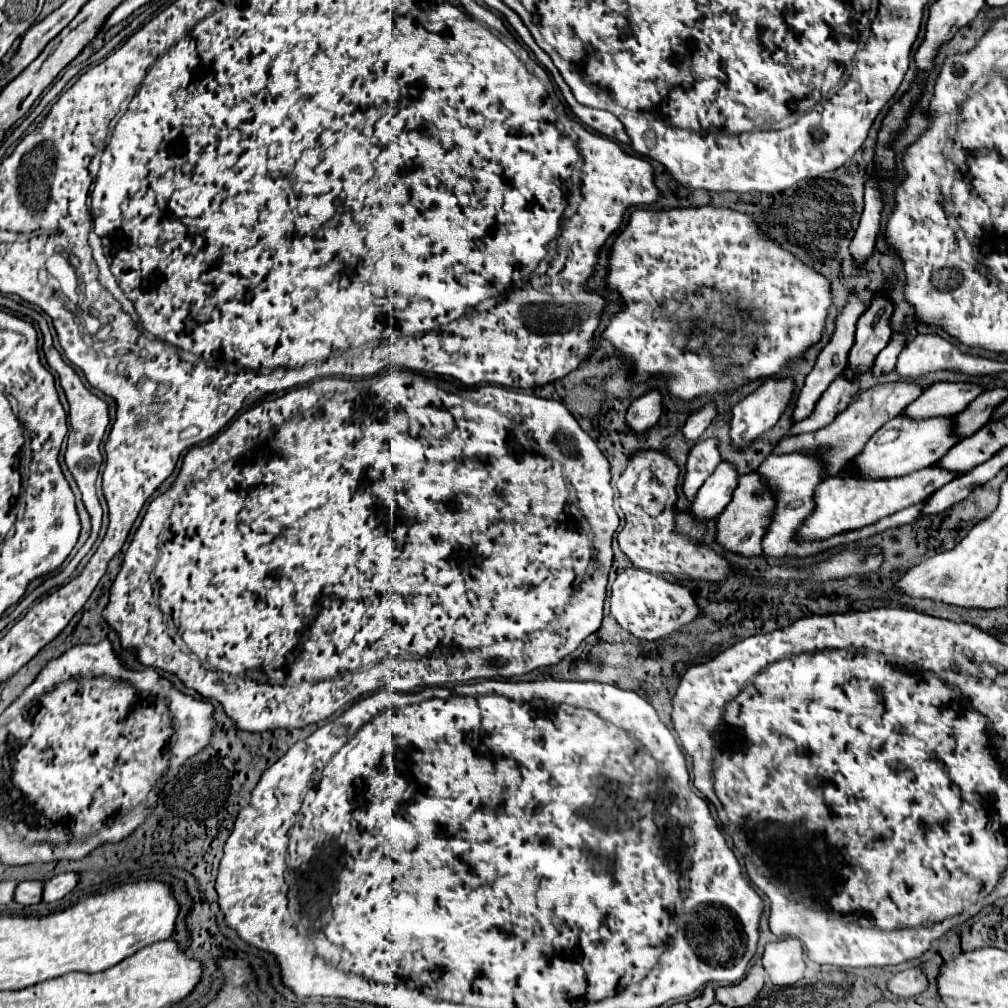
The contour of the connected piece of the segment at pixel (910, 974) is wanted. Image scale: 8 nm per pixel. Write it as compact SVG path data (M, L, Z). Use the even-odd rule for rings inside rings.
M908 968L898 972L890 982L888 990L896 996L916 996L928 988L928 976L922 968Z

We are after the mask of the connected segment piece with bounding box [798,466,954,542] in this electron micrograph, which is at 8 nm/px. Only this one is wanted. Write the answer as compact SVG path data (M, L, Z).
M934 466L892 480L854 480L842 470L838 476L826 478L824 484L818 484L818 492L814 492L814 512L810 512L802 522L802 528L798 528L798 540L828 540L830 536L876 524L894 512L924 502L952 478L952 472Z

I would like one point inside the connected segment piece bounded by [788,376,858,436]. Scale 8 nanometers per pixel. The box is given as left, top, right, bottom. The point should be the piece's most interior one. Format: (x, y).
(837, 397)

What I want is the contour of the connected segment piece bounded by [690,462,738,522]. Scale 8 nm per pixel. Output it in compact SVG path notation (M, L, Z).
M726 462L718 464L714 474L698 490L690 508L692 516L700 522L708 522L710 518L716 518L730 502L736 482L738 482L736 470Z

